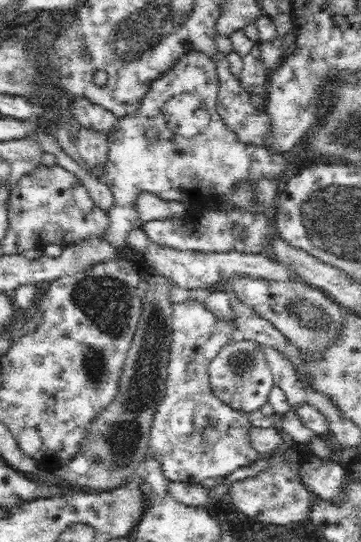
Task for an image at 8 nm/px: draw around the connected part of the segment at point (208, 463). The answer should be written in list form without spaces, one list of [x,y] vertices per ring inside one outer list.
[[[185,300],[174,305],[172,346],[168,361],[166,393],[157,406],[152,426],[148,453],[161,463],[161,471],[171,482],[199,484],[209,478],[226,477],[239,467],[247,467],[258,459],[258,452],[252,447],[249,433],[252,425],[249,422],[251,413],[229,407],[213,394],[210,387],[208,367],[211,360],[234,337],[238,335],[237,317],[225,317],[219,321],[213,313],[204,307],[201,301]]]

